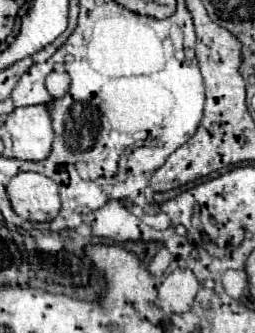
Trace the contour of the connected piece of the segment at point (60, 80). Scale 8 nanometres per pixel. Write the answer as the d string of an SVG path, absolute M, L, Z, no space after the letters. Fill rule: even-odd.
M53 71L47 75L47 91L53 97L63 97L69 91L69 75L65 71Z

